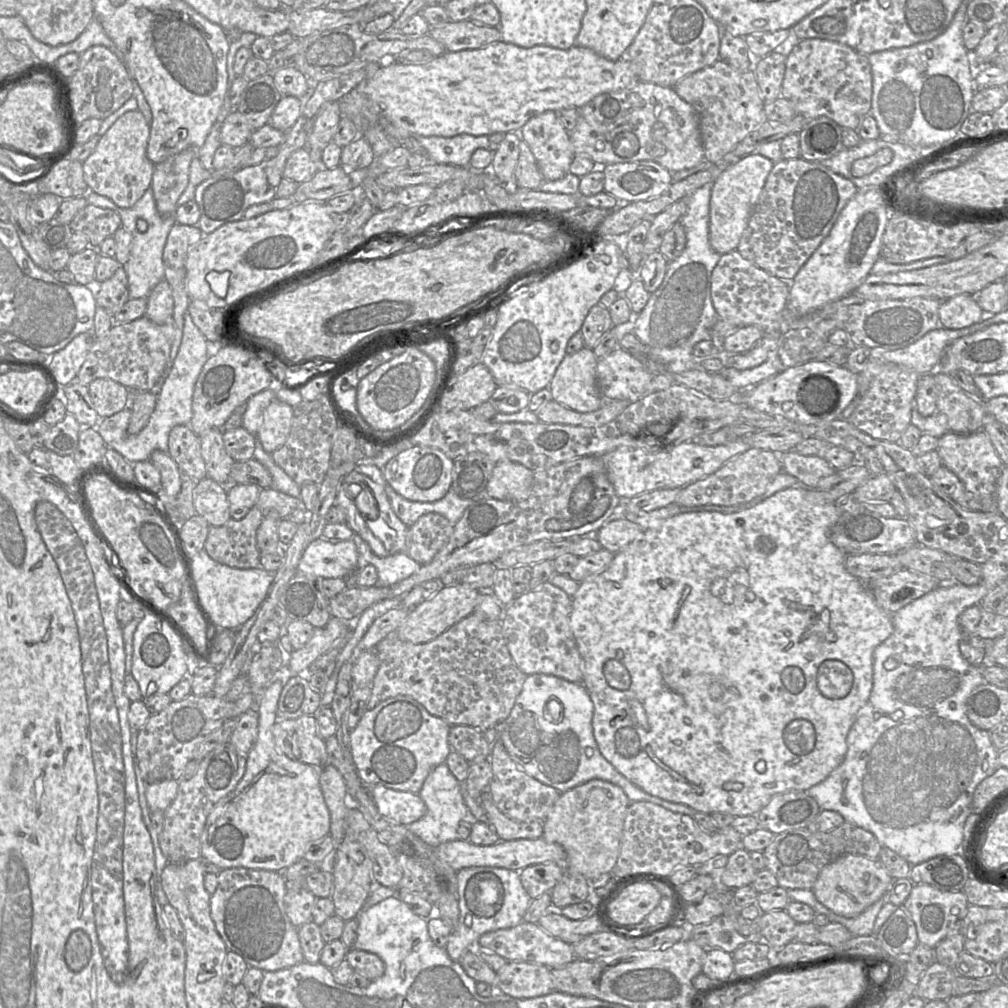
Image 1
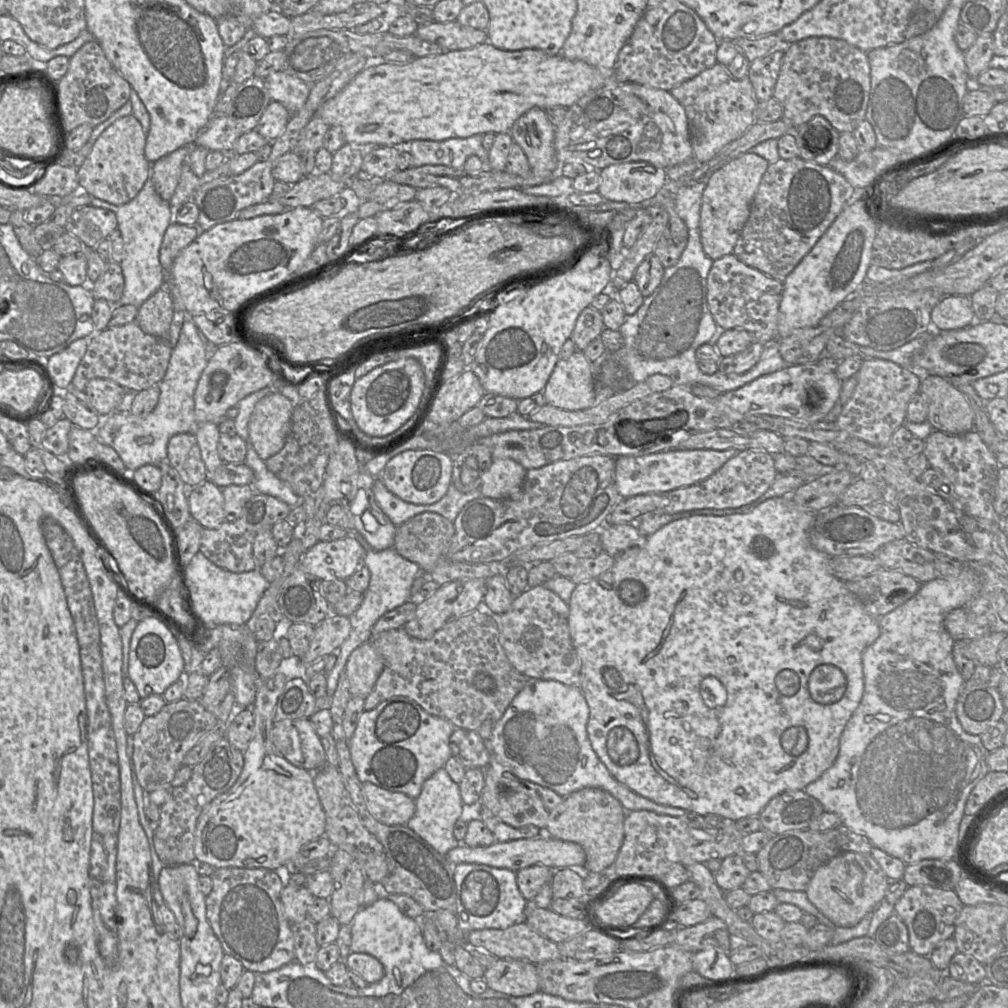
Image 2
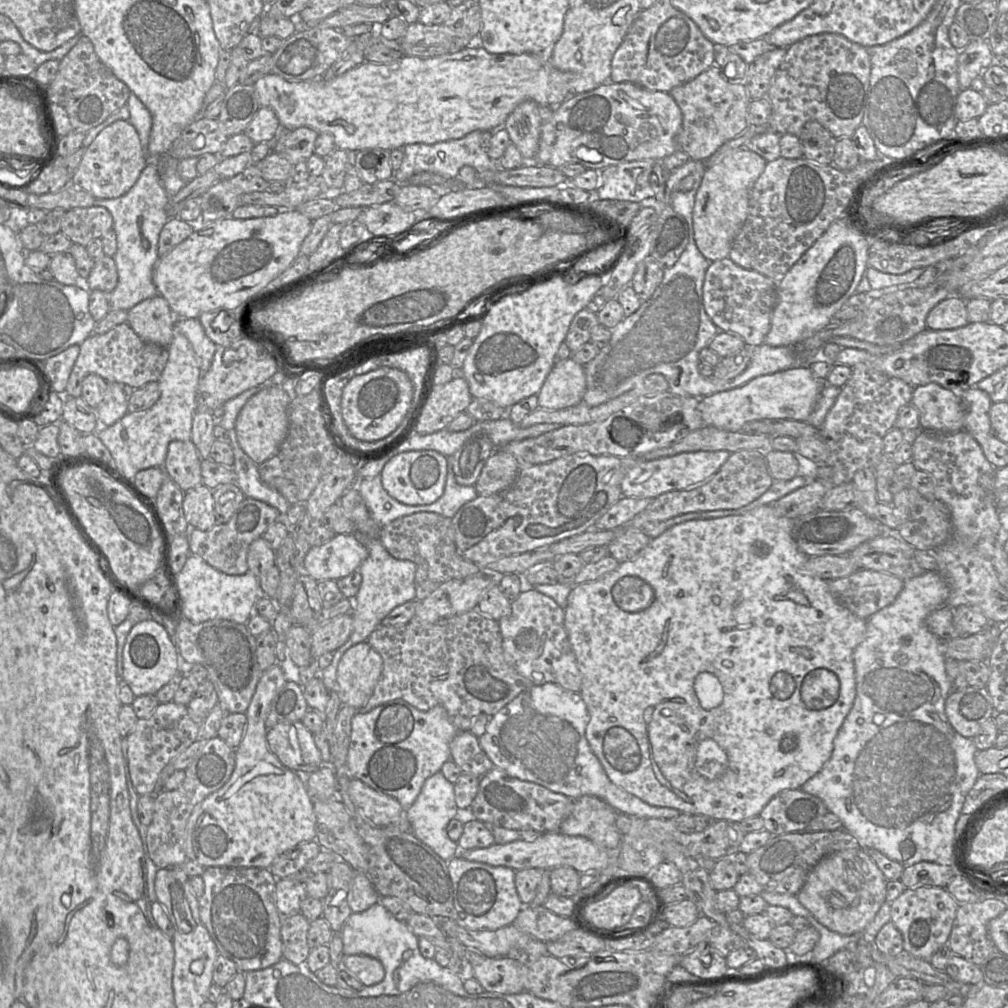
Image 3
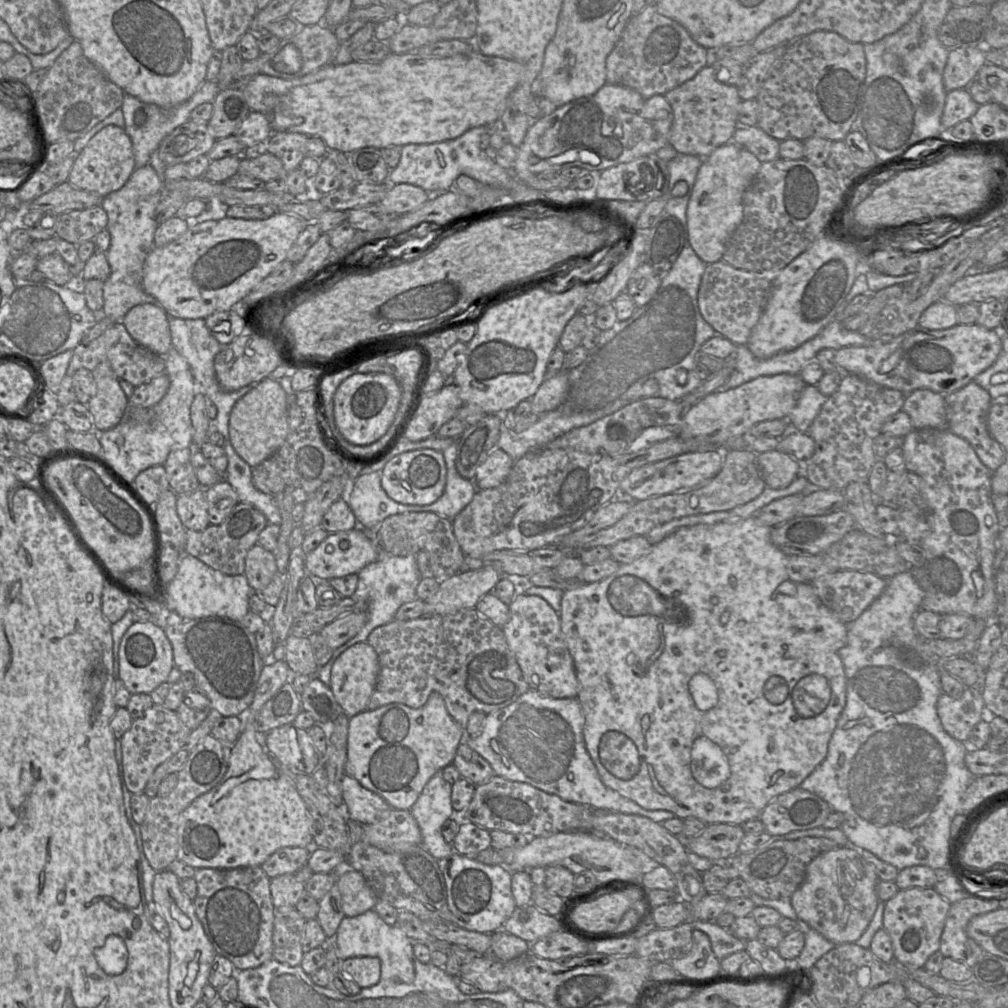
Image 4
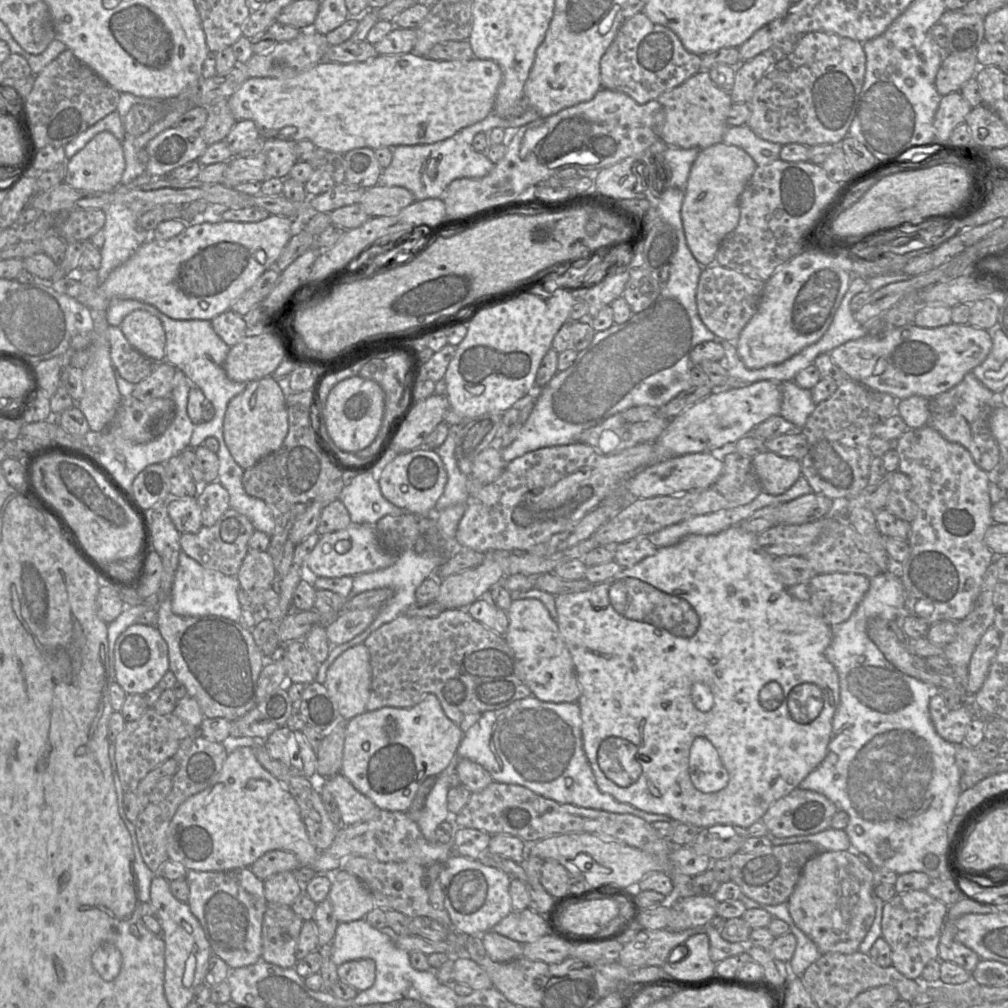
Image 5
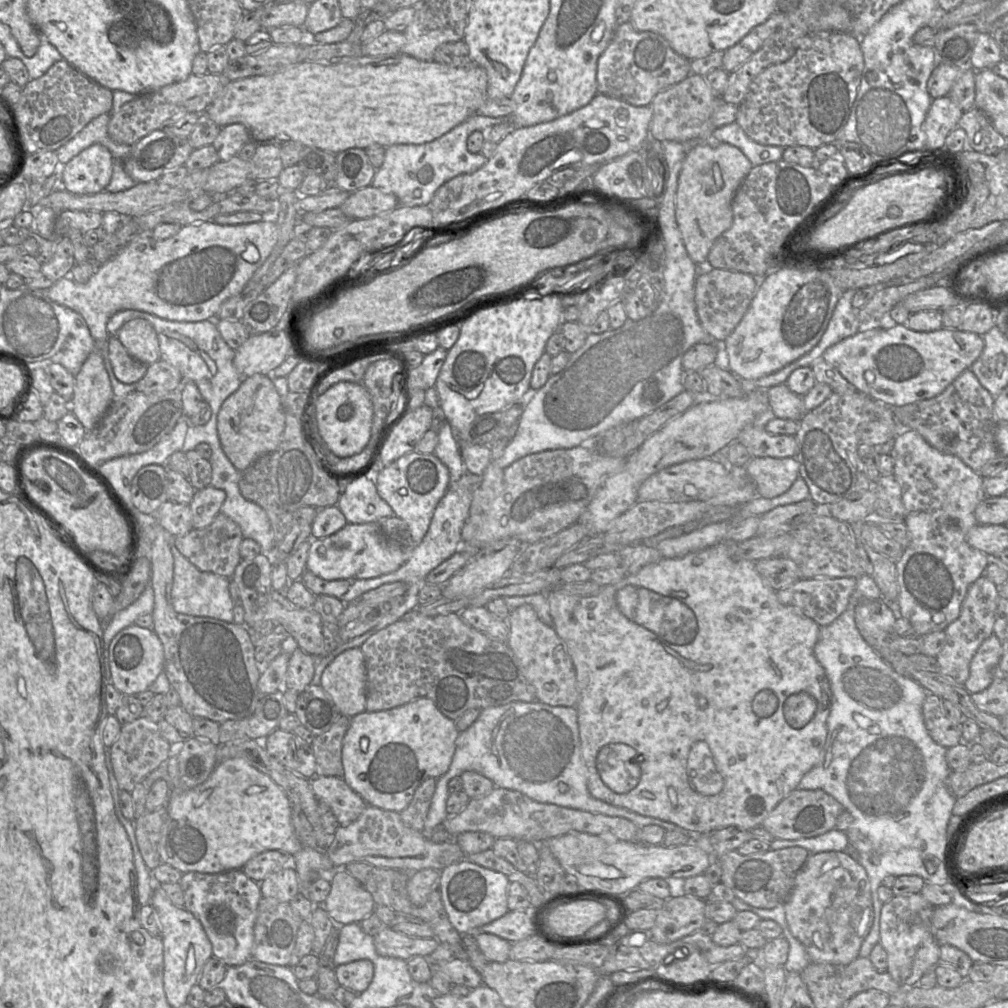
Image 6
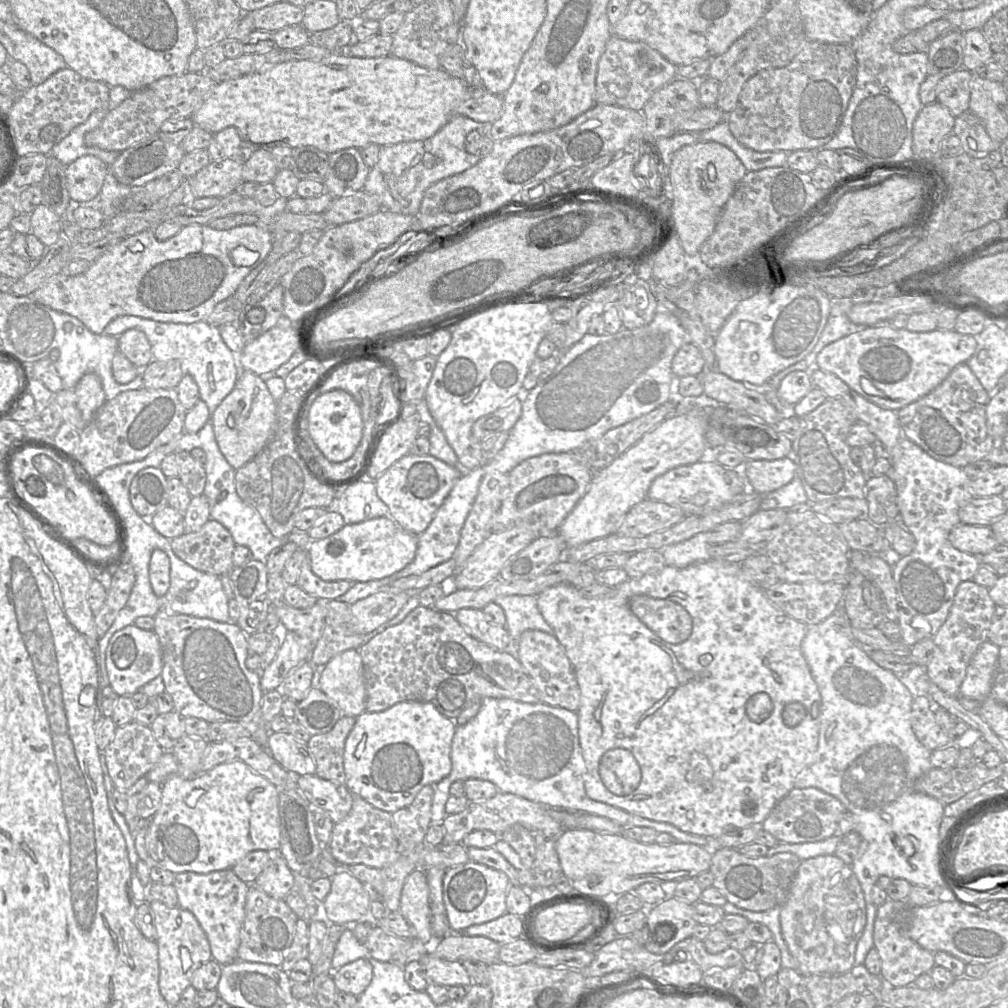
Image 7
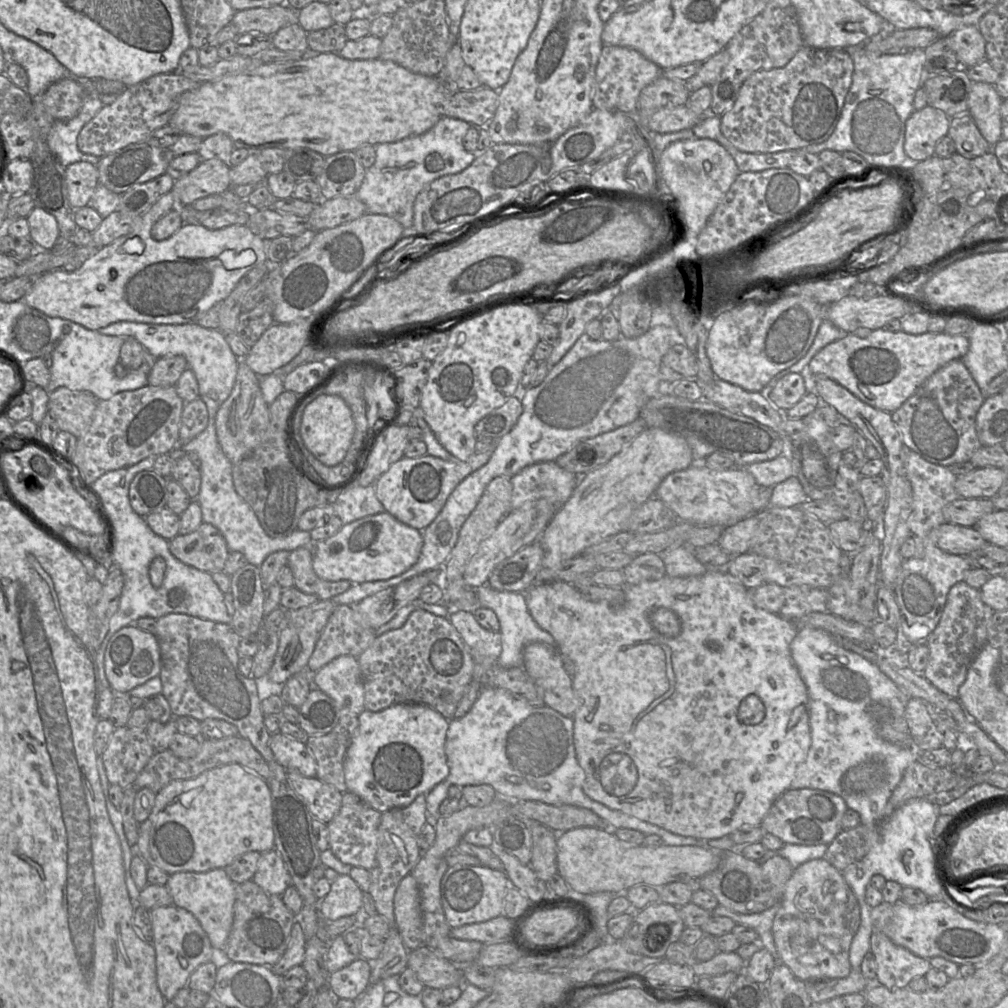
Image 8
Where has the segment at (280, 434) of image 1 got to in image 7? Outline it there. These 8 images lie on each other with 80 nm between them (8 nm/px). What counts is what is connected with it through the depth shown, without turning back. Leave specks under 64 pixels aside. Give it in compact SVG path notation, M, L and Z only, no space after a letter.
M241 371L234 389L217 407L213 428L220 451L237 470L253 459L275 432L277 401L271 396L266 382L249 371Z

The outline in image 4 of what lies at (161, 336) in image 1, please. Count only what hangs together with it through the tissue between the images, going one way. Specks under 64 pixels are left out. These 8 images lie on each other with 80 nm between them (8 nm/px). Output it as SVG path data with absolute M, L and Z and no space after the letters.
M114 322L99 337L87 345L79 343L73 349L73 356L56 394L60 407L77 401L72 381L74 373L81 368L93 371L102 361L108 361L115 375L119 379L129 382L134 388L165 374L165 356L160 356L140 346L130 336L122 322Z

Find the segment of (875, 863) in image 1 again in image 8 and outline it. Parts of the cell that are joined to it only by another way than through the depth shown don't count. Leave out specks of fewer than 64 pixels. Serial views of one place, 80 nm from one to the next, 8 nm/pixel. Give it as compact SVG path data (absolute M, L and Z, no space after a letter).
M824 858L807 861L794 869L774 917L772 935L779 962L786 965L796 978L804 982L845 978L852 970L849 960L850 946L860 924L859 902L851 887L846 883L842 872Z

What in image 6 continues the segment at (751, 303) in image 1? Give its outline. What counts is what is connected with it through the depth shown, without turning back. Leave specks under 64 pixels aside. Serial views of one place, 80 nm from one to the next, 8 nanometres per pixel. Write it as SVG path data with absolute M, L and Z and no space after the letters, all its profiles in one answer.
M713 269L695 282L695 305L702 327L713 341L724 341L737 327L759 287L759 278L750 274Z

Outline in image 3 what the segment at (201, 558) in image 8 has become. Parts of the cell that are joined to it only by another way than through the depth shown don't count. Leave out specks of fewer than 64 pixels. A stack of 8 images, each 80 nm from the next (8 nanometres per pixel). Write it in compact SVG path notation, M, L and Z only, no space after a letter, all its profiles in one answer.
M245 498L228 522L216 524L208 531L189 529L187 538L190 554L199 556L224 574L244 575L249 571L247 553L250 544L262 537L267 528L276 521L283 521L283 516L276 508L253 498Z

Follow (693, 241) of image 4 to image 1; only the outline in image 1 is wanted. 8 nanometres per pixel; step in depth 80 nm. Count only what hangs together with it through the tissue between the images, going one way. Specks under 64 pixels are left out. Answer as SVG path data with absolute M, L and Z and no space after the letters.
M753 152L729 165L714 181L710 196L709 242L712 249L720 255L737 249L773 166L770 159Z

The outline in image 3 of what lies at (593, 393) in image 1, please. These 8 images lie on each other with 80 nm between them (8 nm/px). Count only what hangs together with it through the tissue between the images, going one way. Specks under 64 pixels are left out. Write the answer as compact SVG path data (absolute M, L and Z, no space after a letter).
M571 357L557 361L537 394L538 408L564 409L583 401L586 391L584 365Z

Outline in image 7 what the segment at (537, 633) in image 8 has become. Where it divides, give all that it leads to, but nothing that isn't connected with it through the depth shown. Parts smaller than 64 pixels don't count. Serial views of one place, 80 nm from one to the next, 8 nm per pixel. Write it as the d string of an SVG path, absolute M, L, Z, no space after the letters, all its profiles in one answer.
M506 595L494 600L506 615L506 629L513 642L513 652L521 634L526 630L540 630L554 635L537 606L536 595Z

